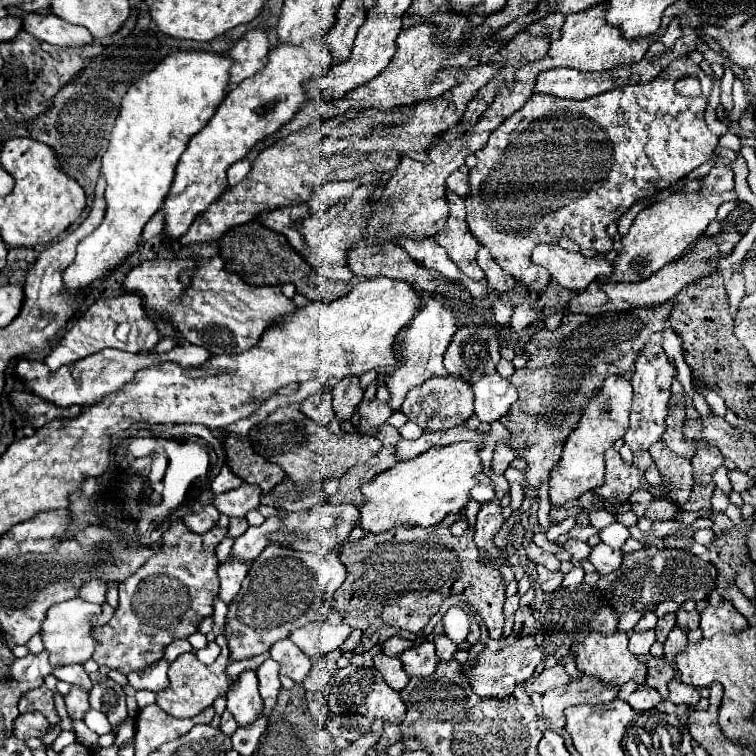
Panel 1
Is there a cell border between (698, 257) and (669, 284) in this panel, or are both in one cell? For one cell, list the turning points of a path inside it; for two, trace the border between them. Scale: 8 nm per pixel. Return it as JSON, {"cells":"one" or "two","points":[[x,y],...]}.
{"cells":"one","points":[[682,270]]}

